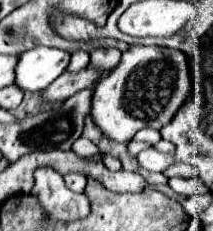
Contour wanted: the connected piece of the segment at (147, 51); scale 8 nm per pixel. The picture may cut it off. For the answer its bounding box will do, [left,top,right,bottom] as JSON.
[90,46,190,142]

